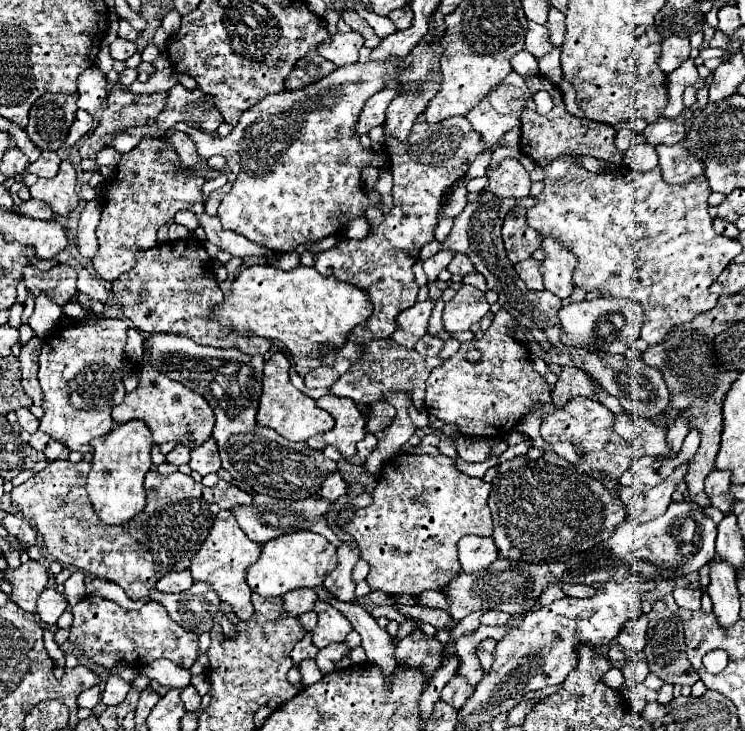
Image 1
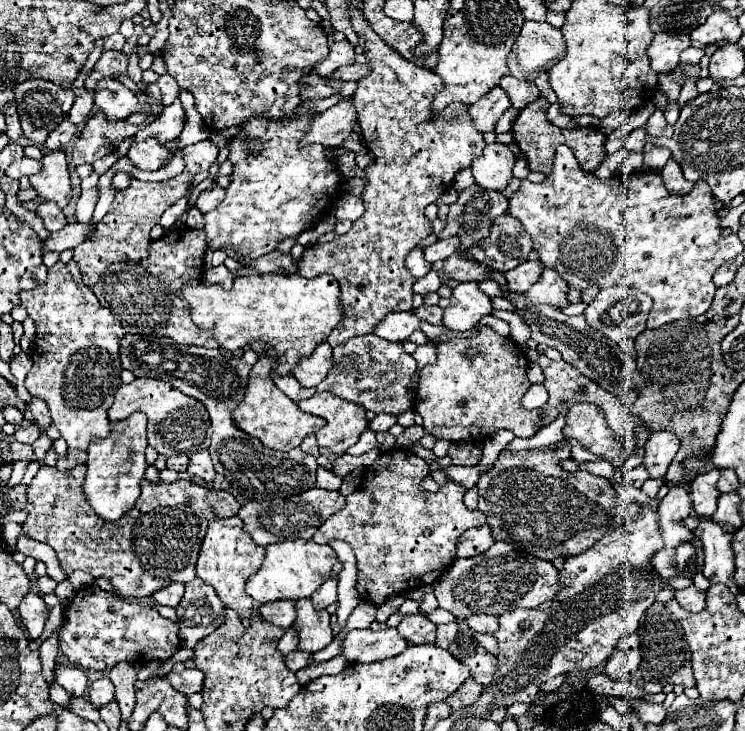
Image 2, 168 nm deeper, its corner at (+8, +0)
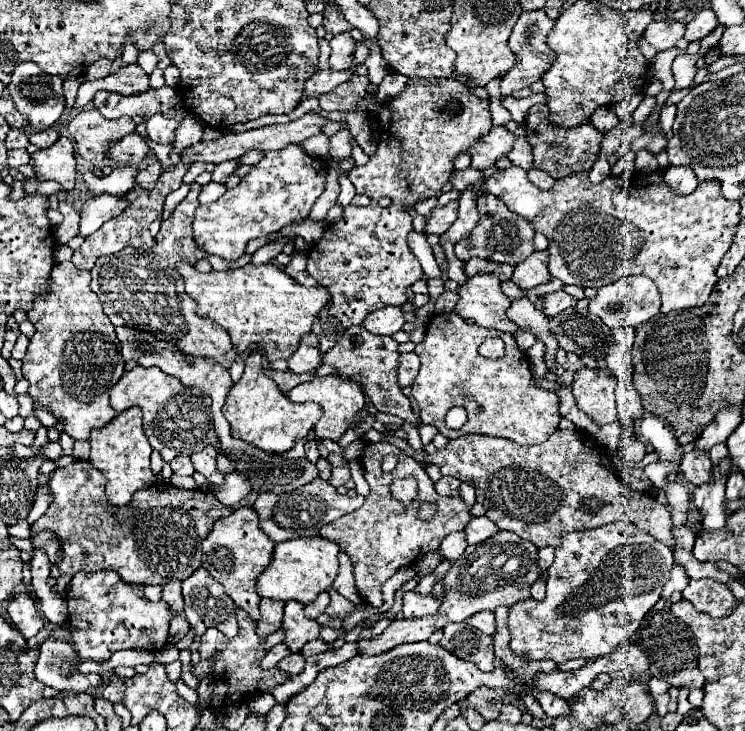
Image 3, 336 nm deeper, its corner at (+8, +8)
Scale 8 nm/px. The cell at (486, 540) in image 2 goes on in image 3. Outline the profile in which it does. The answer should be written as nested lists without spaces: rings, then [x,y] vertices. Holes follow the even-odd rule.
[[[473,517],[465,527],[467,543],[477,545],[477,543],[493,537],[497,531],[499,531],[499,527],[489,517]]]

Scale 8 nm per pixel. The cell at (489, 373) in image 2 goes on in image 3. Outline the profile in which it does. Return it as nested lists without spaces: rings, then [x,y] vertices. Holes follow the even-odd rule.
[[[437,313],[431,317],[425,339],[415,347],[415,353],[421,359],[421,367],[411,385],[411,395],[419,405],[421,421],[435,425],[441,435],[449,439],[461,435],[487,435],[511,439],[519,445],[537,445],[557,431],[561,421],[559,397],[553,391],[537,387],[529,359],[517,347],[511,333],[467,325],[457,313]],[[487,337],[499,337],[505,341],[505,357],[493,361],[477,353]],[[457,405],[467,409],[469,421],[459,431],[453,431],[445,425],[445,415]]]

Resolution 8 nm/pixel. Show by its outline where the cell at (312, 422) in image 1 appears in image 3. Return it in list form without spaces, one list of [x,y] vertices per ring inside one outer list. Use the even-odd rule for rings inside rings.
[[[253,351],[245,359],[245,373],[243,373],[241,381],[231,387],[231,391],[225,399],[223,415],[229,421],[231,435],[235,439],[243,439],[267,453],[285,453],[285,451],[293,449],[297,441],[301,441],[309,435],[309,431],[319,421],[321,407],[315,403],[307,403],[307,405],[291,403],[277,389],[275,381],[263,373],[261,353]]]

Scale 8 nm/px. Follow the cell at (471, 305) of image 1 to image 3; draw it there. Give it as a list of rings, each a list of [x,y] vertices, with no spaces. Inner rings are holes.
[[[475,275],[459,289],[455,313],[463,319],[473,319],[481,327],[513,333],[517,329],[505,315],[511,299],[501,291],[501,281],[495,275]]]

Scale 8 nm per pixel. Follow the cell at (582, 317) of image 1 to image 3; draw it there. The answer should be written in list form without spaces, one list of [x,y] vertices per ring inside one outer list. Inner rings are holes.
[[[645,275],[617,279],[615,283],[601,287],[601,289],[597,291],[595,299],[591,299],[591,303],[589,303],[589,311],[591,311],[593,315],[601,317],[601,321],[603,321],[609,329],[623,327],[623,325],[637,327],[637,325],[649,321],[651,317],[655,317],[655,315],[659,313],[659,307],[661,307],[659,289],[657,289],[657,285],[655,285],[649,277],[645,277]]]

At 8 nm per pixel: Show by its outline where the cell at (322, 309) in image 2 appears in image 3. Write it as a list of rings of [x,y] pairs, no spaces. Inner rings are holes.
[[[181,261],[177,269],[185,281],[185,291],[197,301],[197,315],[219,323],[231,335],[237,353],[243,353],[249,343],[261,345],[270,363],[287,360],[297,351],[299,339],[311,333],[317,313],[331,301],[325,287],[303,287],[273,263],[199,273],[195,265]]]

